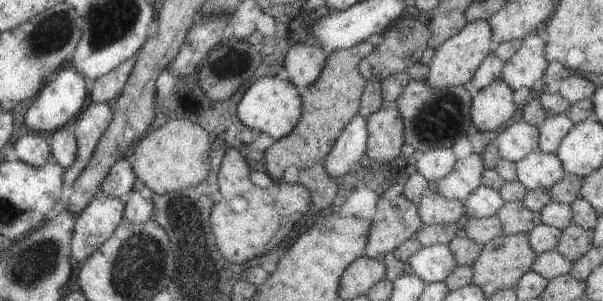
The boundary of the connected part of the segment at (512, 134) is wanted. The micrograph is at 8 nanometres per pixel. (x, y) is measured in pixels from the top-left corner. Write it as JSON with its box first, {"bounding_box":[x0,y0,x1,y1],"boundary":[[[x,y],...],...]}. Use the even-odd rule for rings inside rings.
{"bounding_box":[491,120,537,162],"boundary":[[[522,120],[514,122],[501,128],[491,143],[496,146],[500,159],[516,162],[528,153],[537,151],[537,128]]]}

